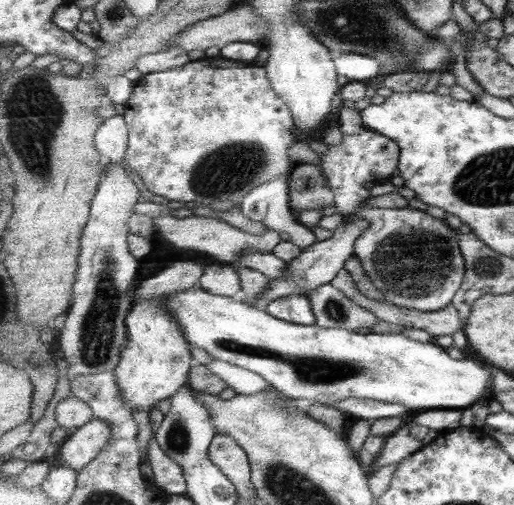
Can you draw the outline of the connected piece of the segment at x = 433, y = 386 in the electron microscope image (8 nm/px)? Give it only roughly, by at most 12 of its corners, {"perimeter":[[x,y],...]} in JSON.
{"perimeter":[[199,285],[165,296],[190,345],[291,399],[412,414],[493,387],[472,353],[278,319]]}

